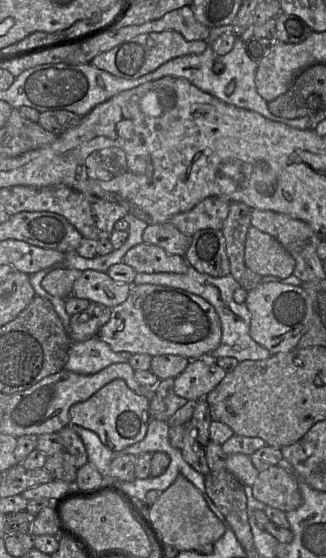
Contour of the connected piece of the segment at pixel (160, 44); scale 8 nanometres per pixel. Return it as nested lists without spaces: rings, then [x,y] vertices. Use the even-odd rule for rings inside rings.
[[[176,31],[151,32],[135,36],[113,49],[97,55],[90,63],[114,76],[124,79],[137,79],[155,71],[171,59],[185,55],[201,54],[206,48],[206,41],[189,41]]]

